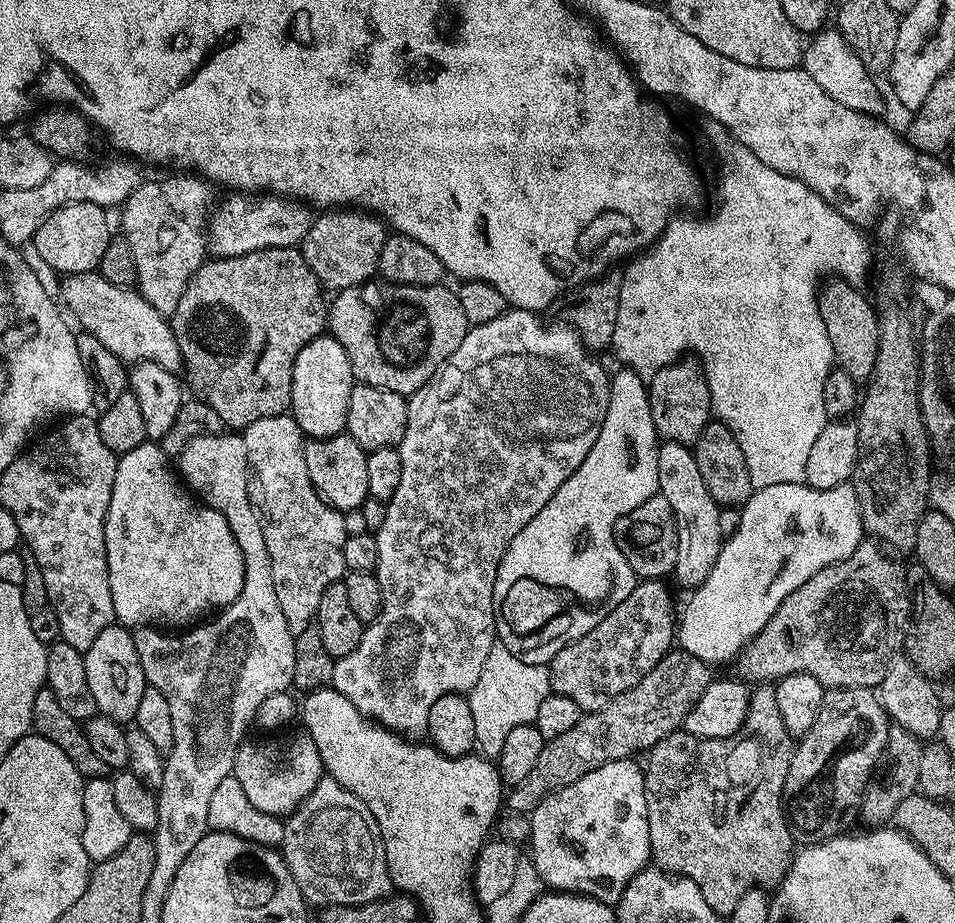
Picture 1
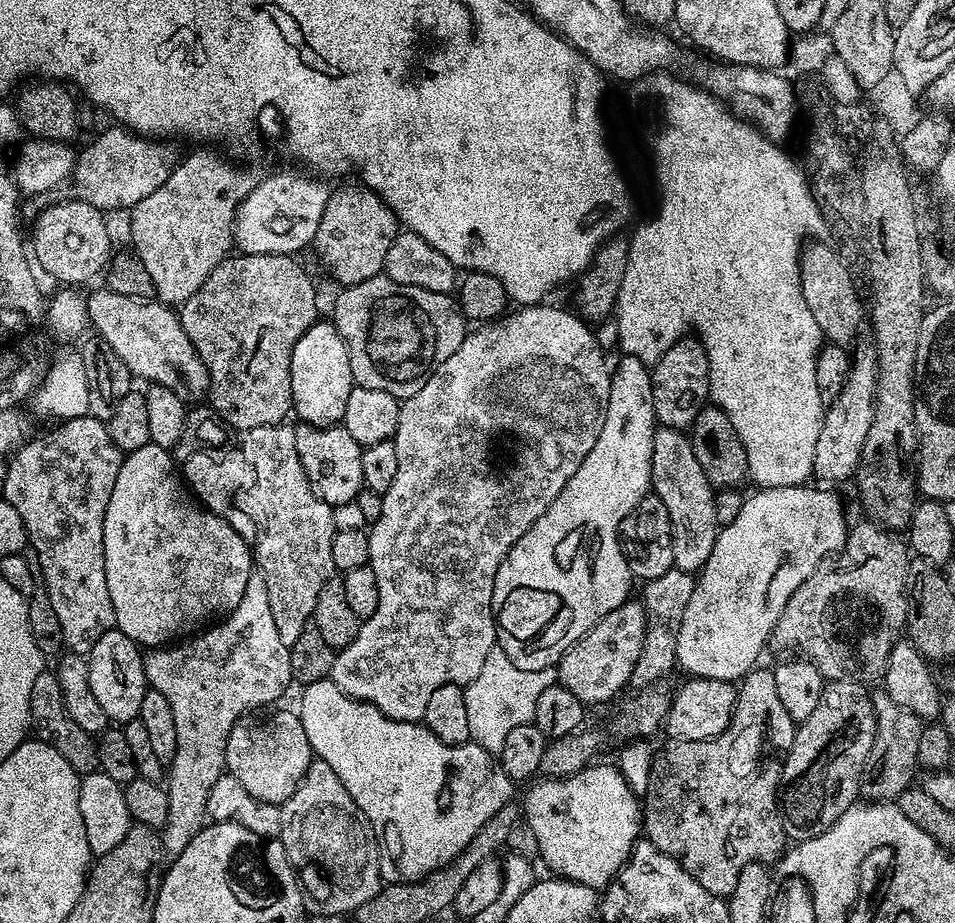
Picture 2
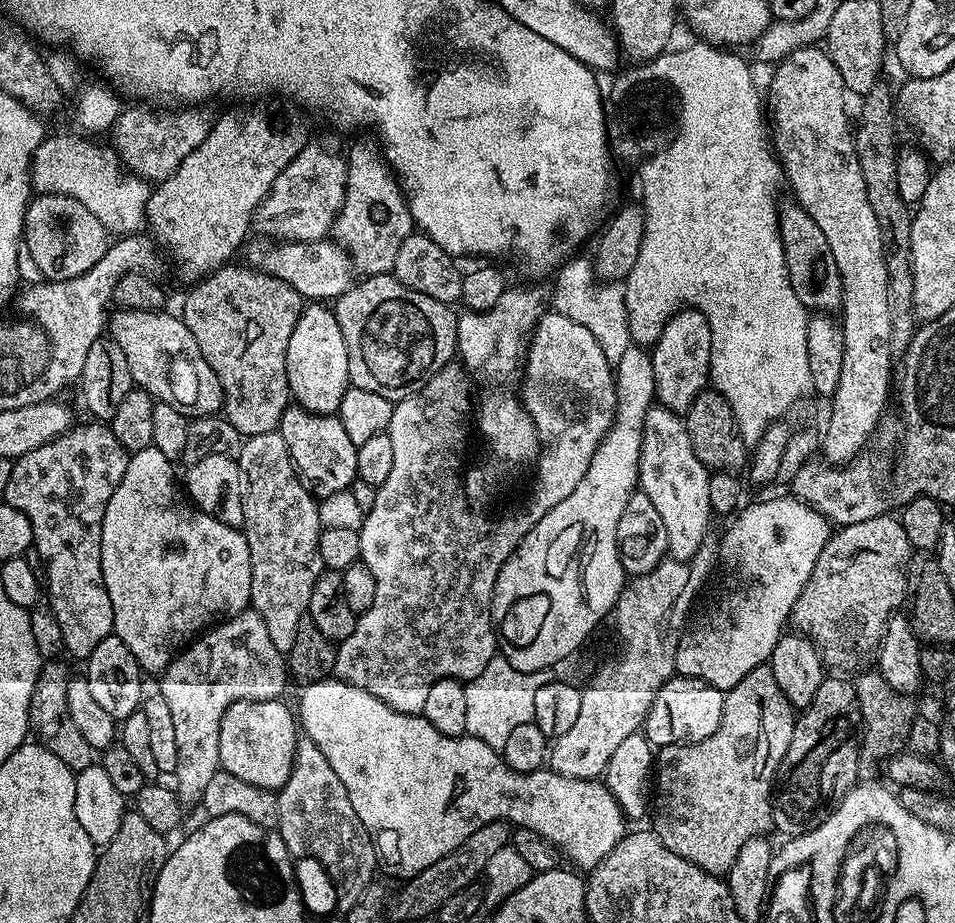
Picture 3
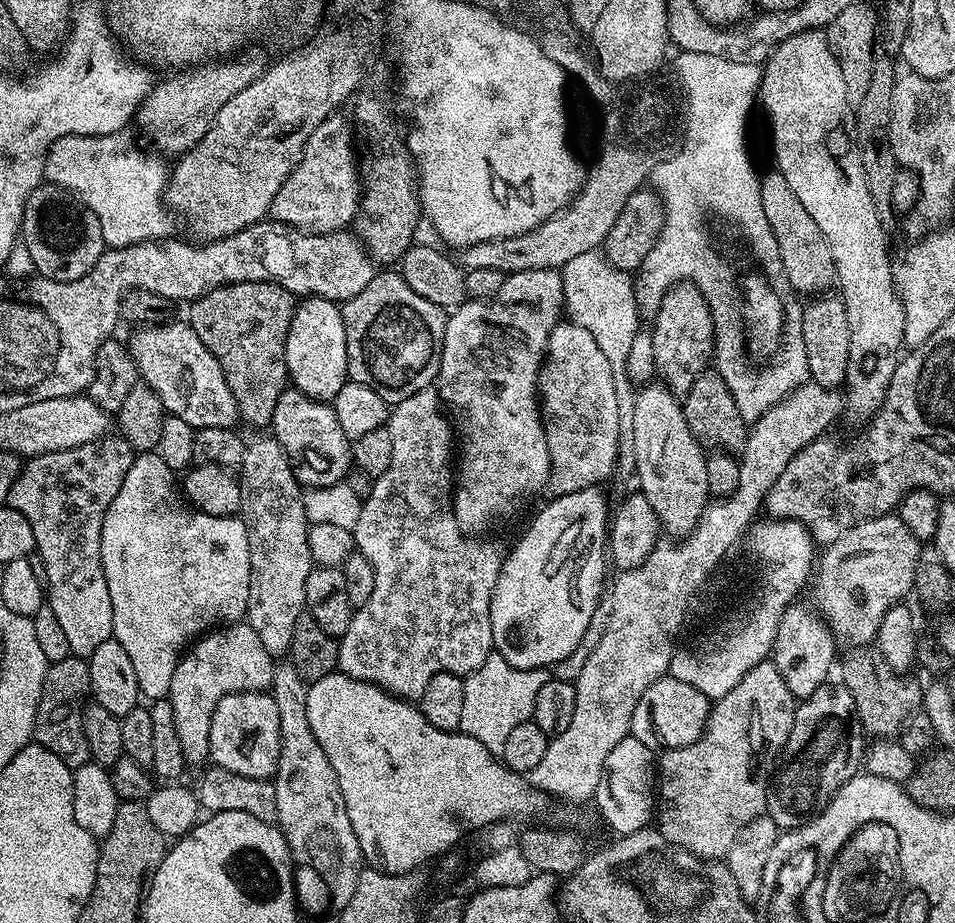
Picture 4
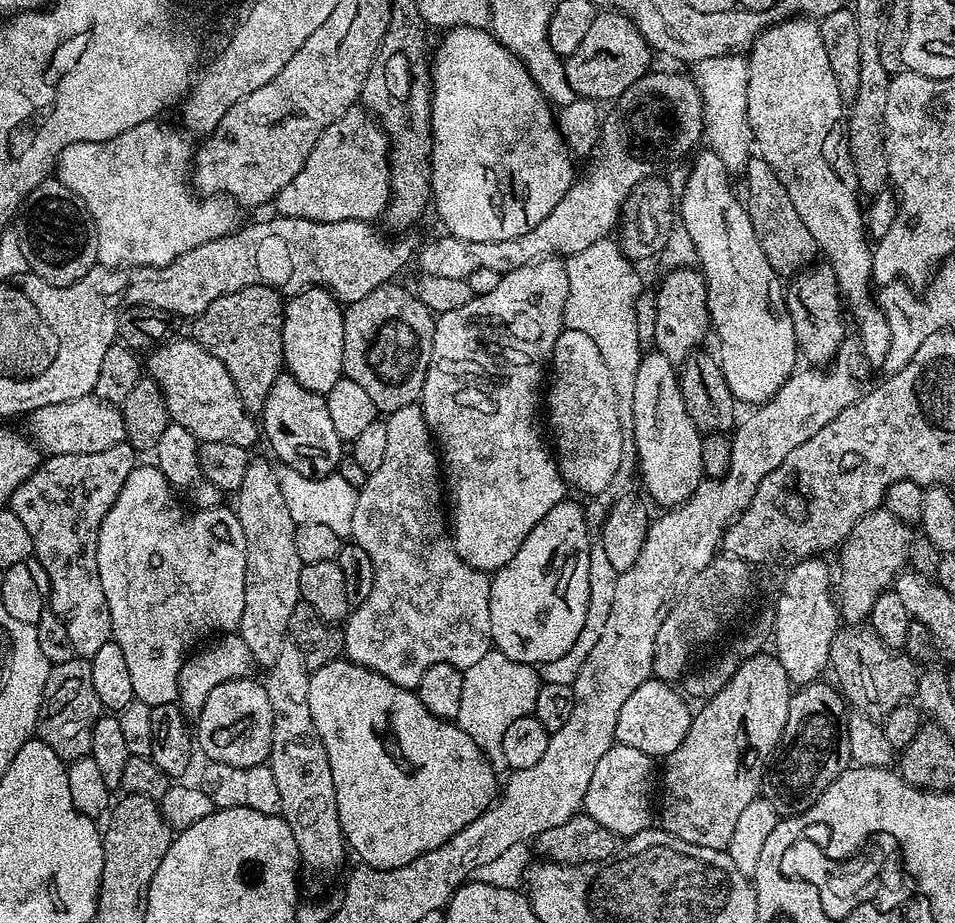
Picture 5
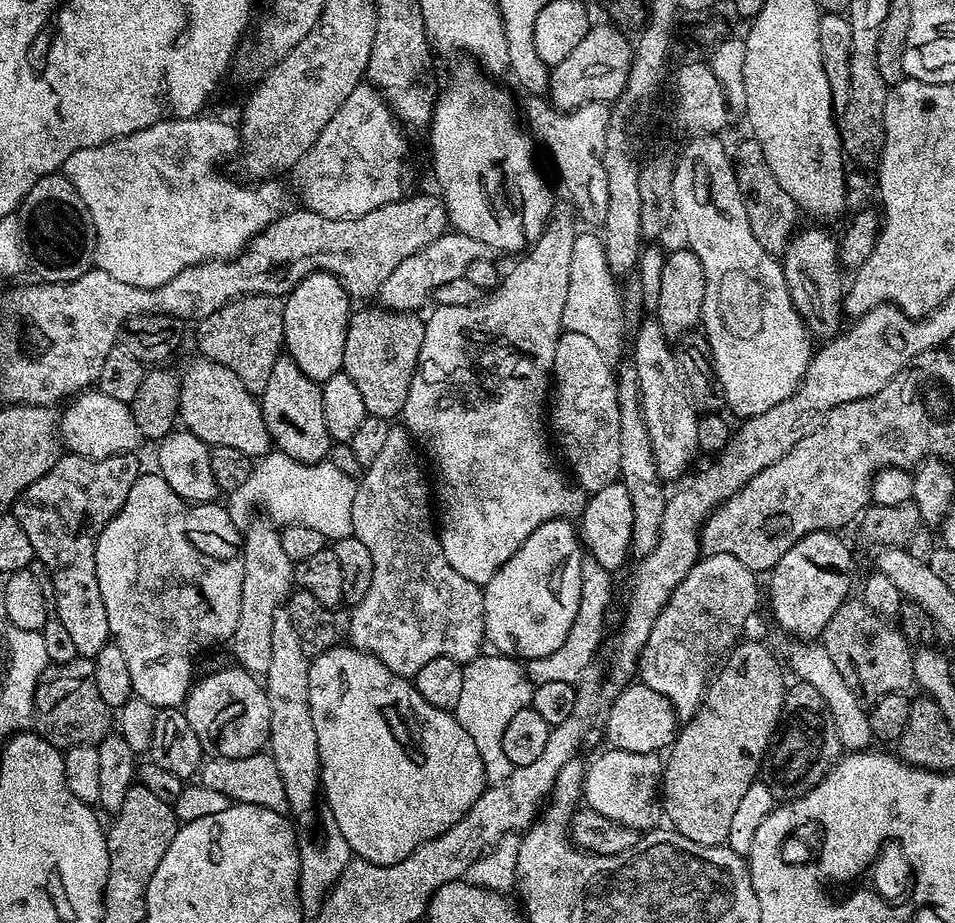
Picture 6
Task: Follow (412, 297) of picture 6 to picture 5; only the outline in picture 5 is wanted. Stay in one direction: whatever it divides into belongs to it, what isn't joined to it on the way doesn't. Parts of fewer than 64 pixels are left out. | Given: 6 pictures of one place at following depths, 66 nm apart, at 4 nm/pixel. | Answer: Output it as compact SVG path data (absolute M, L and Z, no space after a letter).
M608 140L608 144L598 143L594 155L591 157L592 165L589 166L588 173L581 180L579 177L573 183L571 190L562 198L562 202L558 202L558 206L554 206L554 210L550 210L550 214L546 214L546 218L542 218L542 222L538 222L538 226L534 226L534 230L530 230L518 238L502 238L486 242L459 240L456 236L441 234L437 240L430 241L421 252L419 249L418 260L420 256L421 268L419 271L424 274L439 274L442 278L467 280L470 274L474 274L474 270L498 270L503 274L510 270L519 270L521 266L530 266L541 260L543 256L555 254L561 258L567 258L578 254L580 250L585 250L586 246L591 246L599 239L613 235L630 190L634 190L634 186L638 186L638 182L642 182L657 171L657 166L653 164L652 160L656 160L656 156L652 156L652 152L644 152L644 148L616 148L616 144L612 144L612 140Z

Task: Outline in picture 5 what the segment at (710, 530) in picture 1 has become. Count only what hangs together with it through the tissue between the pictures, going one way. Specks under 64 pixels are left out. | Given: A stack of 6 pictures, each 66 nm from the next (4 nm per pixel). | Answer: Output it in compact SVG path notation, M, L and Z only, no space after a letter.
M648 351L642 355L635 378L633 442L636 443L638 476L641 481L644 479L647 499L667 510L688 500L700 481L705 479L702 433L694 426L690 414L686 414L677 365L672 364L666 354Z

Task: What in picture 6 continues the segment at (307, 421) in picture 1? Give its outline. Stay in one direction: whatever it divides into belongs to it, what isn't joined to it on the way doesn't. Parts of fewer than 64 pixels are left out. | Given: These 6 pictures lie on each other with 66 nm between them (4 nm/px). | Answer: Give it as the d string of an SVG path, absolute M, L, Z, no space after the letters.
M315 272L294 286L284 302L284 348L286 355L298 362L306 378L323 382L334 378L344 367L346 330L350 315L348 292L329 272Z

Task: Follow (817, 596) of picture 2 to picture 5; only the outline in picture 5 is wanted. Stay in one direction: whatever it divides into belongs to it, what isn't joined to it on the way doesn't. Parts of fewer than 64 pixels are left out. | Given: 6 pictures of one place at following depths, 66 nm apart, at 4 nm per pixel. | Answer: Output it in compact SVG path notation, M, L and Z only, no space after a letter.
M882 506L853 526L844 543L839 545L840 576L838 572L834 580L836 606L849 625L859 625L871 617L872 607L881 603L896 577L905 571L913 539L913 529Z

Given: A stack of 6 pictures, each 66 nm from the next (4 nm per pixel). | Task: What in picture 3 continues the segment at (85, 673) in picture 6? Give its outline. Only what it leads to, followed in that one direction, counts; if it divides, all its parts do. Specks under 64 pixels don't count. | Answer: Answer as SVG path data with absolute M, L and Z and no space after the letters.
M48 658L41 663L38 682L30 698L28 722L31 735L42 747L50 750L50 754L58 754L58 758L62 758L62 762L66 762L66 766L70 766L72 772L78 773L97 763L98 756L90 746L90 742L82 738L81 732L75 728L74 722L70 719L70 710L66 704L70 671L68 672L67 666L62 661L60 658Z

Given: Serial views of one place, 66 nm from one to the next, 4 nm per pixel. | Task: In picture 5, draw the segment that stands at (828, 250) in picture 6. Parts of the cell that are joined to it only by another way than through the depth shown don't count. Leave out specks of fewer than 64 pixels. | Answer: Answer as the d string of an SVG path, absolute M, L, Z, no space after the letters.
M816 262L800 269L791 277L786 295L799 355L803 359L805 356L808 359L805 361L812 366L831 365L835 361L832 359L839 354L840 347L844 344L844 316L846 320L846 308L842 303L834 270L827 262Z

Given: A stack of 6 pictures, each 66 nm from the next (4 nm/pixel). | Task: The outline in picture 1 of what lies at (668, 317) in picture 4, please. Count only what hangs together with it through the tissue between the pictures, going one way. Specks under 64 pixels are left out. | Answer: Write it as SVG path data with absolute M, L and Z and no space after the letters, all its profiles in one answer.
M681 358L658 370L647 381L650 418L654 418L656 435L661 441L695 445L702 430L713 419L712 392L700 367L699 359Z

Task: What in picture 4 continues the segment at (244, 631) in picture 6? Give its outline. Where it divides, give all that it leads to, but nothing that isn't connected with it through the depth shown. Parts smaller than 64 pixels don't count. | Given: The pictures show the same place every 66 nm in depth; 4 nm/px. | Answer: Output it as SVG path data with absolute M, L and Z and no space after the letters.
M275 438L256 440L247 445L244 450L244 460L238 469L240 481L240 512L244 524L248 528L250 538L250 602L246 622L258 634L262 646L273 658L287 653L294 638L294 622L305 615L306 609L306 578L310 578L314 567L310 554L308 530L310 521L304 508L304 496L301 485L292 470L292 463L282 446Z

